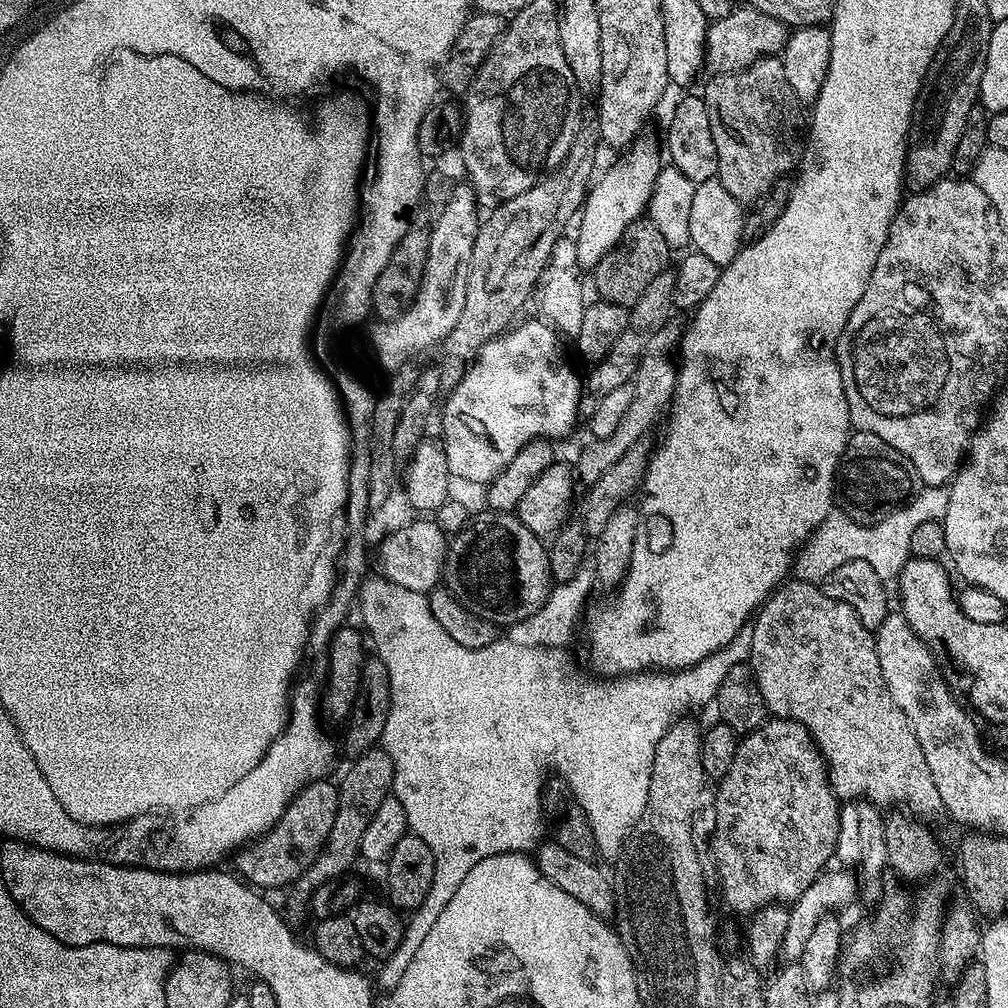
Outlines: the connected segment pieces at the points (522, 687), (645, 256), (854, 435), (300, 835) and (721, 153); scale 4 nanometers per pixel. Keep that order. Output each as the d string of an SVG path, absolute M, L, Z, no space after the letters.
M382 574L369 575L364 583L360 585L360 595L358 597L358 616L364 619L363 627L366 629L367 639L374 647L375 655L379 656L382 662L386 662L386 670L390 670L390 710L386 718L386 726L382 737L382 746L390 754L394 762L394 782L392 783L392 795L402 802L402 810L406 810L406 822L408 823L408 832L413 836L422 838L426 846L434 854L434 882L430 882L430 894L422 902L422 906L411 913L412 917L407 917L404 926L404 937L402 942L398 942L398 950L390 954L383 961L380 973L374 976L375 985L382 990L381 993L387 994L393 992L402 982L406 975L406 969L410 966L414 954L418 954L418 949L422 946L422 941L426 939L426 934L438 922L438 914L446 910L446 902L454 898L458 886L462 886L462 881L466 879L466 874L482 862L482 858L490 858L494 854L506 854L507 852L531 853L537 847L541 839L540 827L545 827L546 821L542 811L542 797L546 787L546 781L549 779L548 771L553 768L557 772L559 779L572 792L572 797L586 810L586 818L592 827L592 833L596 839L597 853L602 857L609 856L615 858L619 856L620 849L624 846L624 839L630 834L630 830L642 818L642 810L646 810L646 798L650 794L650 774L652 773L652 763L658 742L666 734L668 727L684 712L687 708L696 708L699 704L704 704L715 697L716 691L720 688L721 682L730 674L730 670L735 664L747 661L752 654L752 630L745 626L743 630L732 639L731 644L724 645L714 654L710 654L702 662L698 662L693 668L686 668L677 671L675 674L661 674L656 670L647 672L637 672L630 676L617 676L615 678L593 678L587 671L579 672L576 664L572 661L572 656L563 647L553 648L535 648L534 646L514 645L507 638L501 639L495 644L485 648L467 648L458 646L446 630L438 624L434 614L428 605L428 597L423 592L408 590L406 586L398 586L390 582Z
M641 218L631 224L622 238L600 259L594 269L596 275L596 296L615 304L631 306L646 294L650 282L669 267L670 245L662 238L662 230L654 226L650 218Z
M853 431L848 438L848 445L840 455L838 469L838 504L855 524L874 524L877 520L888 515L889 512L900 507L917 491L918 481L916 473L912 471L912 463L902 453L894 450L878 434Z
M331 779L315 780L306 785L298 795L286 806L280 821L247 846L235 853L235 871L249 885L257 889L288 888L295 885L300 876L314 862L314 858L322 850L326 838L330 838L330 830L334 826L334 818L338 815L338 798L340 789Z
M779 55L764 56L742 70L722 72L711 79L702 91L702 99L710 114L710 134L714 134L718 150L716 175L734 198L748 206L759 201L776 180L801 163L802 105L786 78L784 61Z

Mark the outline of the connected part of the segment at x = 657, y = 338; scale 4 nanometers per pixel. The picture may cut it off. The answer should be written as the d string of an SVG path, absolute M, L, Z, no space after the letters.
M676 318L669 319L668 323L646 342L646 350L640 356L636 365L636 372L632 375L631 385L634 390L634 398L630 398L630 406L626 409L624 415L618 422L618 430L606 434L606 438L601 440L593 439L592 444L588 444L580 452L580 457L574 460L574 472L578 477L579 483L584 486L591 486L634 446L634 442L645 439L648 431L656 424L656 419L663 417L667 413L671 403L672 395L676 389L676 370L674 363L674 353L682 339L682 324L676 321Z

